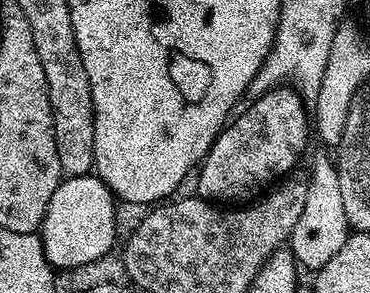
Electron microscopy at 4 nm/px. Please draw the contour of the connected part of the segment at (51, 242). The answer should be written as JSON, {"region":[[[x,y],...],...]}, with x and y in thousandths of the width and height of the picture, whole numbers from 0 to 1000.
{"region":[[[176,601],[165,614],[103,785],[119,867],[143,922],[216,918],[224,904],[249,904],[311,843],[314,700],[316,676],[270,604]]]}

